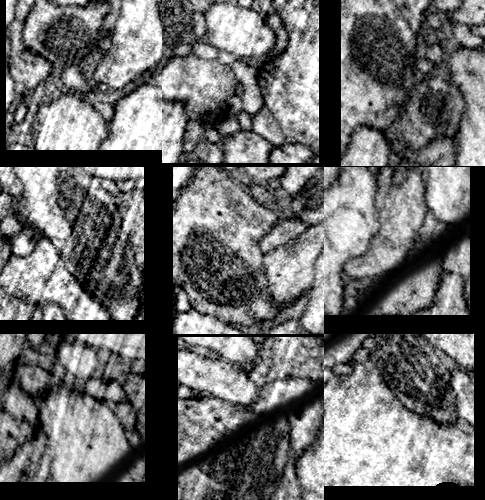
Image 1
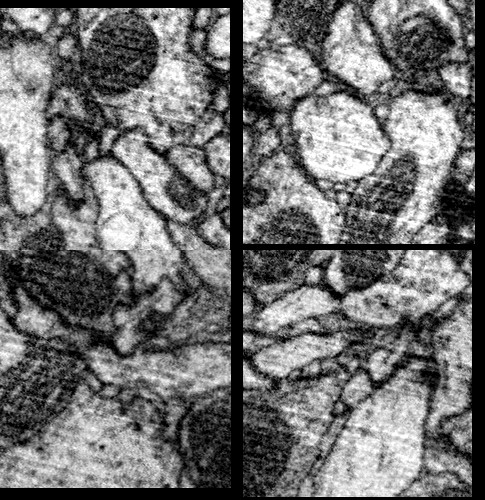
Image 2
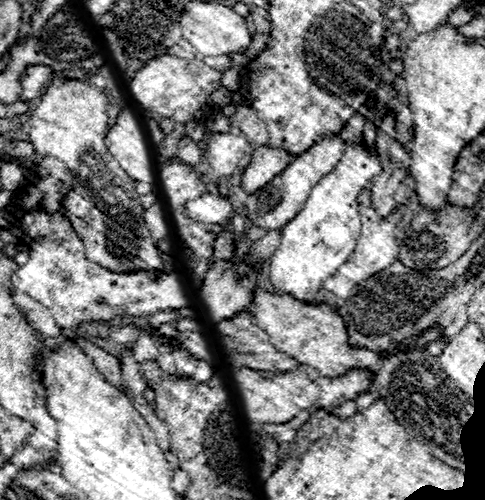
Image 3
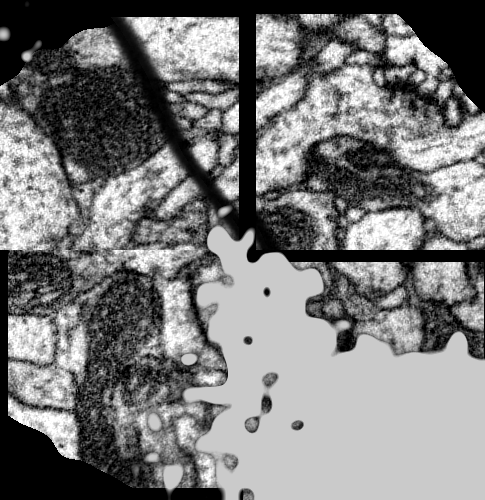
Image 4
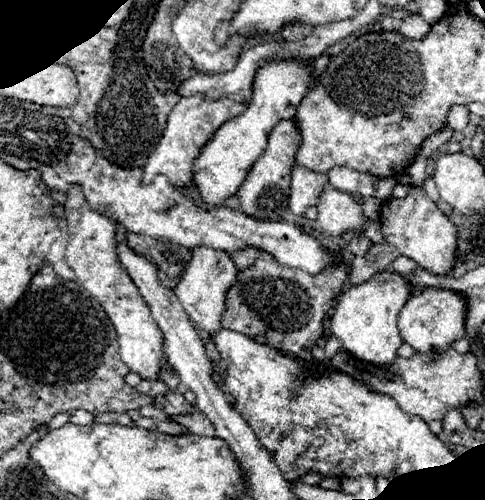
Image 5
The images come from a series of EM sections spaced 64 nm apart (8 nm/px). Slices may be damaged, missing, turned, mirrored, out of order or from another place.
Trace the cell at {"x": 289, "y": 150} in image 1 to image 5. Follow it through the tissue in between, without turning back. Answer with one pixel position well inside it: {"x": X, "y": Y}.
{"x": 305, "y": 184}

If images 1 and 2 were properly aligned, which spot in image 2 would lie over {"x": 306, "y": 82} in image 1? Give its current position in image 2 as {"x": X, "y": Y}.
{"x": 167, "y": 84}

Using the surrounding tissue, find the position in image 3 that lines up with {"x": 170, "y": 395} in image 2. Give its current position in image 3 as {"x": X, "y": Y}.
{"x": 281, "y": 416}

